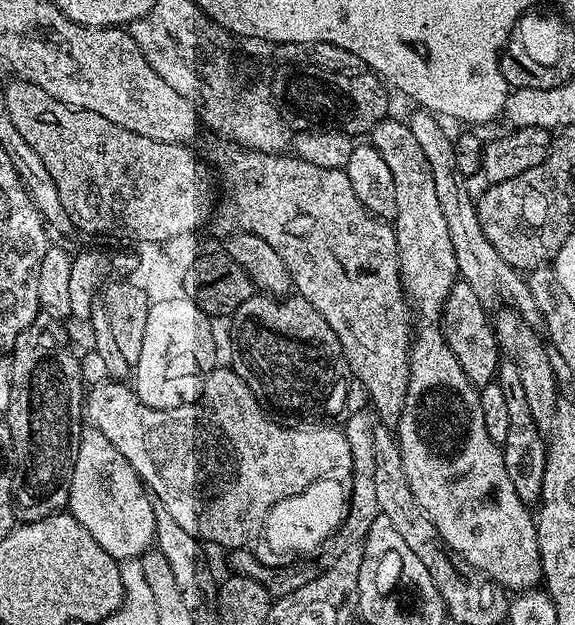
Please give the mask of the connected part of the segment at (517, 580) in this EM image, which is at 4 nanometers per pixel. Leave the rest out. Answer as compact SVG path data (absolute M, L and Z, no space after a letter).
M385 119L372 128L370 144L378 151L378 155L382 155L382 159L386 162L386 167L390 167L390 176L394 179L394 203L396 204L394 228L396 231L396 242L398 243L400 282L404 288L404 296L408 298L411 312L414 314L412 354L408 357L408 390L406 391L406 399L402 403L400 422L394 427L394 436L400 443L402 468L406 471L406 483L410 483L410 491L414 491L414 499L418 499L422 511L426 511L426 515L430 515L430 519L434 523L440 538L455 553L462 555L462 559L466 559L466 563L470 563L470 567L474 567L480 573L485 573L490 580L495 581L505 591L535 589L541 584L544 572L542 571L540 552L538 551L538 535L536 534L536 519L533 510L528 510L531 508L520 498L518 491L514 491L514 483L510 483L510 475L504 466L504 454L501 446L493 441L492 436L488 433L488 428L484 422L482 403L480 402L480 389L473 385L470 378L466 375L466 371L462 371L462 363L458 363L458 359L450 351L450 347L446 343L444 332L440 330L440 312L444 310L446 295L450 295L450 287L454 287L454 283L458 280L458 274L456 271L456 260L454 259L454 243L450 243L450 231L446 228L446 219L442 215L442 206L438 204L438 194L436 188L434 188L434 175L430 175L430 163L426 163L426 155L422 155L422 146L415 141L414 131L410 131L410 127L403 120L392 120Z

